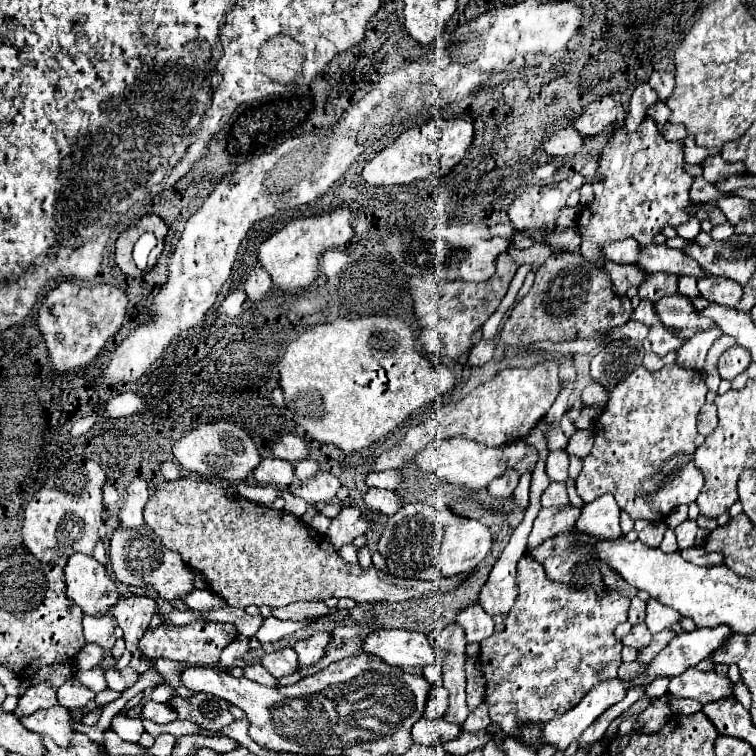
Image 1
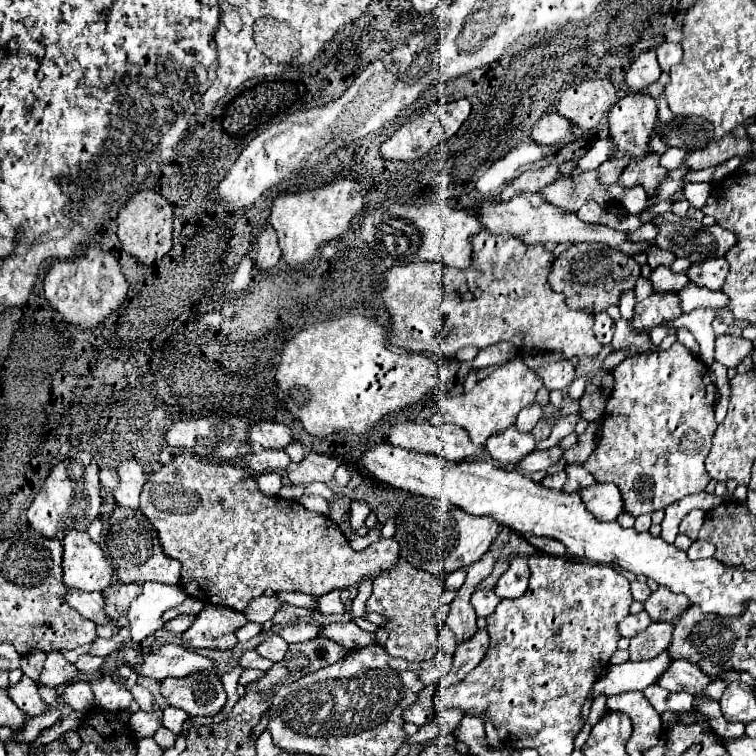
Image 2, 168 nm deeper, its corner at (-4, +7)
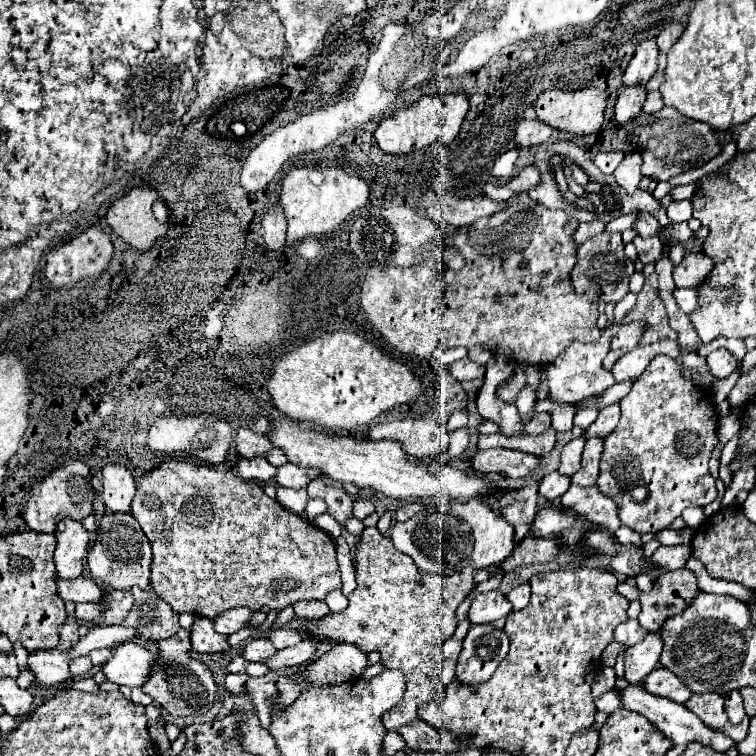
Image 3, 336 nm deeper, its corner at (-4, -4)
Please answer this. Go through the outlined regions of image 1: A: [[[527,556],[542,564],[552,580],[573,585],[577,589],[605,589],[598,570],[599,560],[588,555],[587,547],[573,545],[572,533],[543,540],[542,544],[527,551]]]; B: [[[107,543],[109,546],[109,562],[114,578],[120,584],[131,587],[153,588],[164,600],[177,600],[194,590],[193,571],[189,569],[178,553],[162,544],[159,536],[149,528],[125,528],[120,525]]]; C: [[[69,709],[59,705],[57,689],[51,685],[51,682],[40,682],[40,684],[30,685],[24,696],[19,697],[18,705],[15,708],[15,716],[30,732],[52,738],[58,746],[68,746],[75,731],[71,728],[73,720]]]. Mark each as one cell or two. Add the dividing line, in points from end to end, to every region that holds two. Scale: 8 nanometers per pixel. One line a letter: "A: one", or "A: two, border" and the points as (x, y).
A: one
B: one
C: two, border (58, 705), (37, 709), (24, 715), (21, 719)

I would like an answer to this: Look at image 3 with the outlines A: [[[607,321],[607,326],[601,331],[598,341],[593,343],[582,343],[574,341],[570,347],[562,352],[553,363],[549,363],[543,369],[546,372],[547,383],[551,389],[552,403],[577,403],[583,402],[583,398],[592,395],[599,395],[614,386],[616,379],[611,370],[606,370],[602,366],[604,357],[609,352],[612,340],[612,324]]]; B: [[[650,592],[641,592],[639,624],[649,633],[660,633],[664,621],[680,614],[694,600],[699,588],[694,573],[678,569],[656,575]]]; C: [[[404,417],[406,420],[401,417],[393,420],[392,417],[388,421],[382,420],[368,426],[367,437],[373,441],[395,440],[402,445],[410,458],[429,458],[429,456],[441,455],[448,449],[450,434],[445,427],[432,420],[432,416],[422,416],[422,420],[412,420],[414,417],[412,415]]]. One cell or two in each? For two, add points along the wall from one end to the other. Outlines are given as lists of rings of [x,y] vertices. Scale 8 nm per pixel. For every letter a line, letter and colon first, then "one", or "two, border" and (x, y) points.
A: one
B: one
C: one

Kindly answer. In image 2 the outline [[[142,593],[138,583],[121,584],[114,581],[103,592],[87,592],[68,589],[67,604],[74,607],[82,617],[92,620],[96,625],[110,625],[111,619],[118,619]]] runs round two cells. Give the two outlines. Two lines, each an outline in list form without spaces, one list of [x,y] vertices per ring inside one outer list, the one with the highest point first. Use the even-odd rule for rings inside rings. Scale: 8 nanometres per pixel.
[[[114,581],[103,591],[105,605],[103,605],[106,615],[110,619],[118,619],[126,614],[126,610],[132,604],[134,599],[137,599],[142,593],[142,586],[138,583],[121,584],[119,581]]]
[[[68,589],[67,604],[74,607],[82,617],[92,620],[96,625],[110,625],[110,617],[103,609],[105,599],[103,592],[87,592],[79,589]]]

